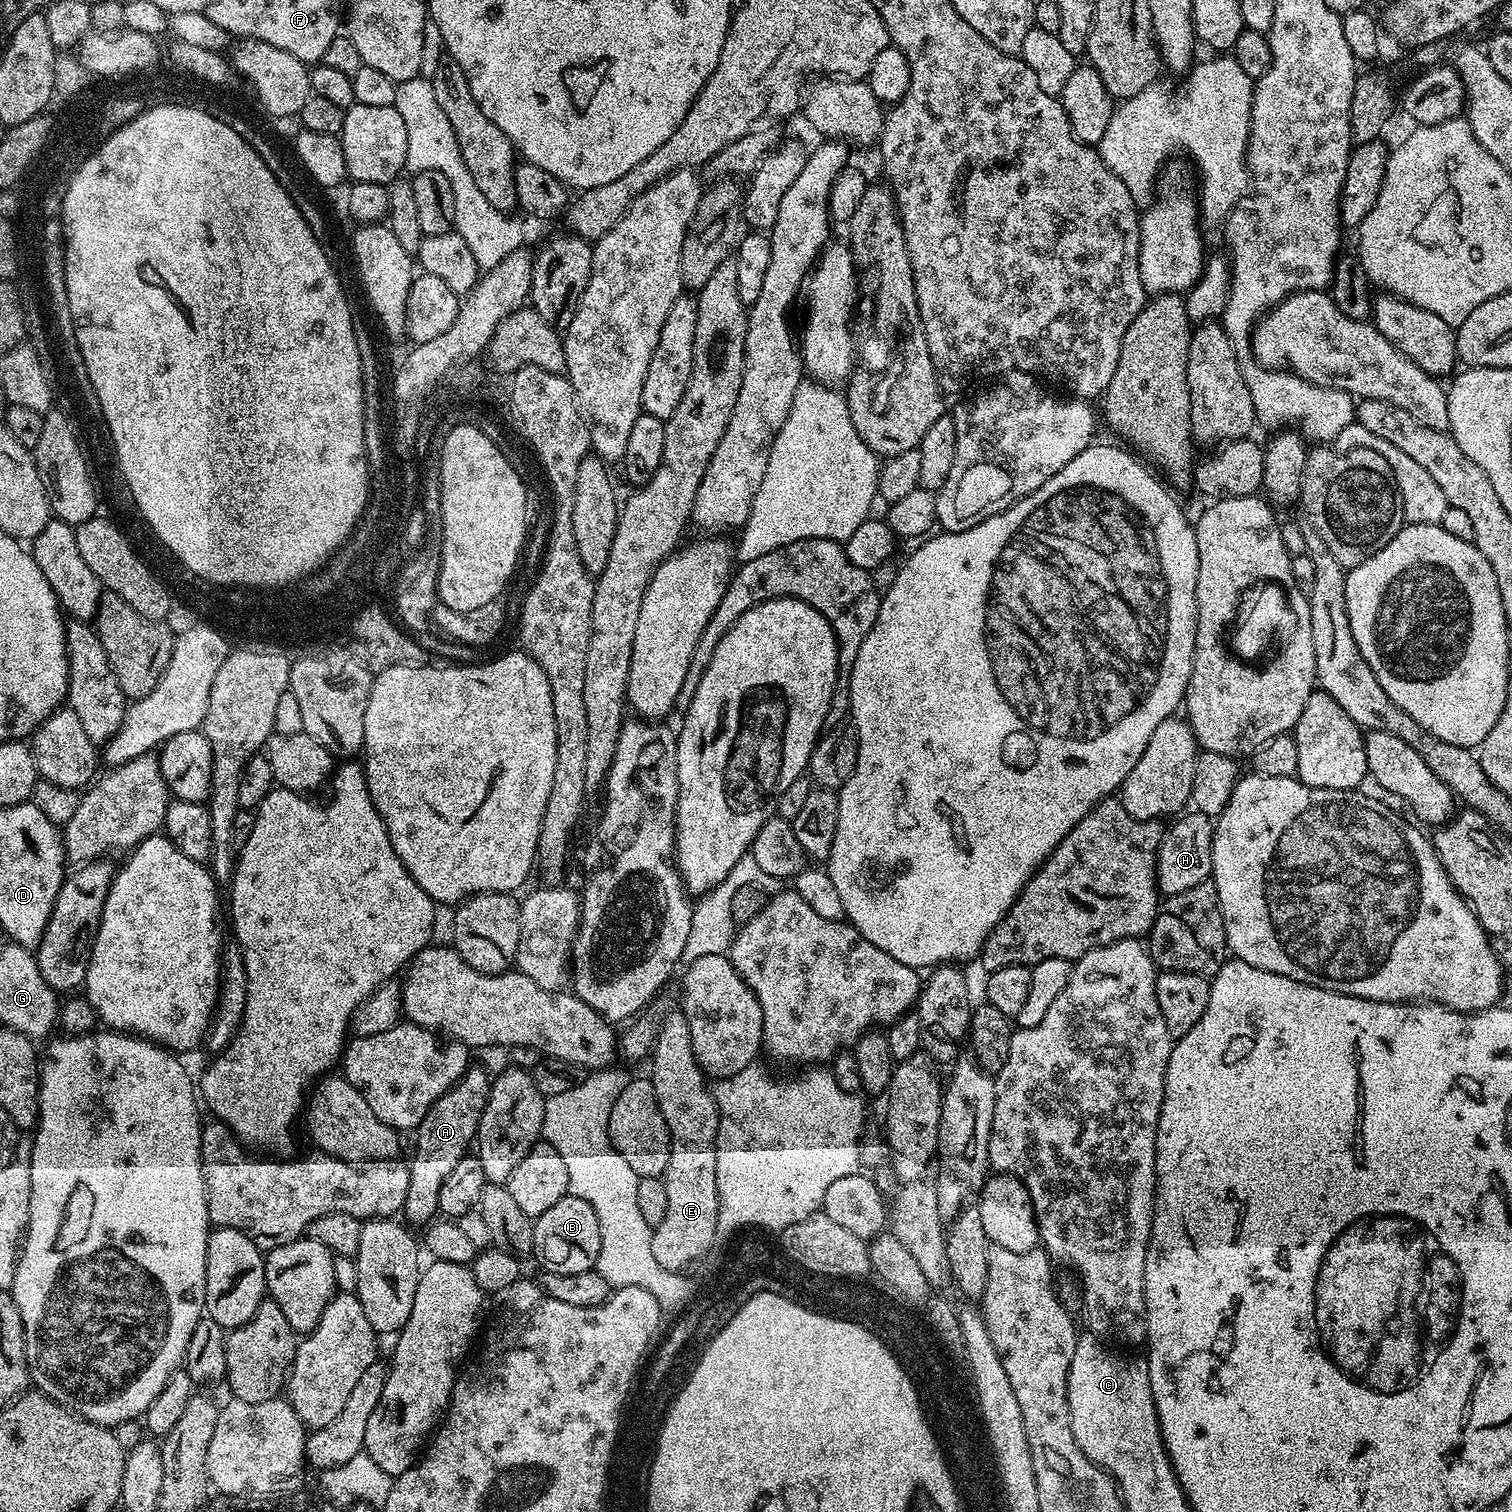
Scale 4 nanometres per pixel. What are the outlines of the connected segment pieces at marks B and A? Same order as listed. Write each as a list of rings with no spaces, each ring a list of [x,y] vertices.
[[[566,1195],[546,1214],[535,1217],[534,1246],[532,1256],[544,1263],[549,1272],[558,1274],[578,1274],[595,1269],[596,1259],[602,1250],[602,1230],[598,1226],[598,1214],[594,1214],[594,1206],[577,1196]]]
[[[476,1066],[469,1067],[453,1088],[446,1090],[446,1094],[442,1094],[442,1098],[438,1098],[430,1105],[426,1118],[422,1118],[419,1128],[415,1129],[416,1149],[413,1150],[412,1160],[410,1159],[408,1164],[410,1186],[406,1189],[406,1200],[402,1209],[403,1219],[409,1225],[427,1226],[437,1219],[440,1212],[438,1193],[442,1190],[442,1182],[446,1182],[450,1170],[454,1170],[454,1166],[458,1166],[458,1162],[462,1162],[462,1158],[469,1155],[470,1149],[473,1147],[488,1095],[492,1093],[492,1081],[493,1077],[487,1076],[482,1069],[476,1068]]]

